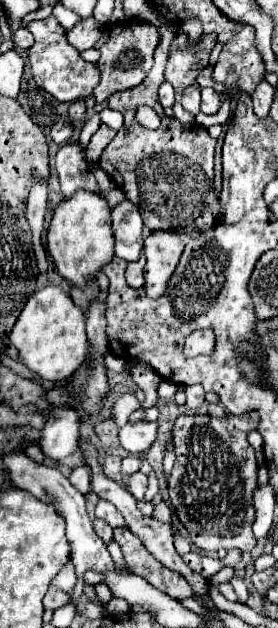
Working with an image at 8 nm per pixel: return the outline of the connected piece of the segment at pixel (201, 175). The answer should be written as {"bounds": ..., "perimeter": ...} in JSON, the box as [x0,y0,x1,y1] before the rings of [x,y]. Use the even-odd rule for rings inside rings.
{"bounds":[99,26,219,234],"perimeter":[[[159,26],[161,42],[155,50],[155,62],[145,80],[129,90],[117,92],[109,98],[109,108],[119,110],[125,116],[123,128],[109,142],[99,158],[99,166],[109,172],[109,176],[119,184],[125,196],[137,204],[145,226],[151,232],[157,230],[177,230],[177,234],[193,234],[211,230],[219,218],[219,198],[213,192],[213,154],[215,140],[209,132],[197,124],[183,126],[175,118],[163,114],[163,106],[159,104],[157,90],[165,80],[165,64],[169,58],[169,46],[175,38],[175,32]],[[135,104],[151,106],[159,118],[161,126],[157,130],[141,128],[135,122]]]}

